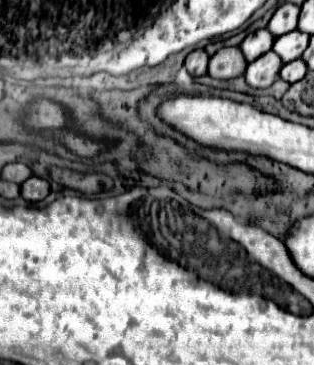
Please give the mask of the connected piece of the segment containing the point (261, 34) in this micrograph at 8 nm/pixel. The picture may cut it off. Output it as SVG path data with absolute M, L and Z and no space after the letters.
M259 29L251 35L247 35L243 39L243 43L239 45L241 53L245 55L245 61L251 63L255 59L259 59L263 53L267 53L273 47L273 35L267 29Z

